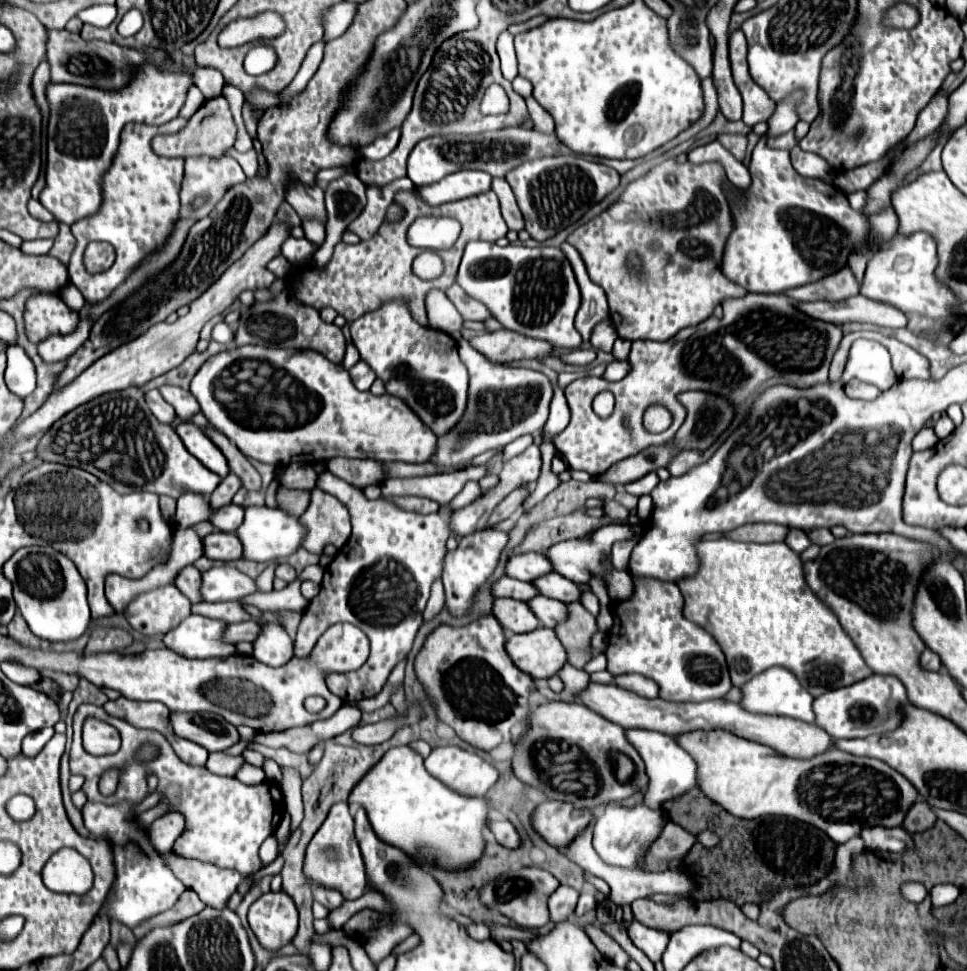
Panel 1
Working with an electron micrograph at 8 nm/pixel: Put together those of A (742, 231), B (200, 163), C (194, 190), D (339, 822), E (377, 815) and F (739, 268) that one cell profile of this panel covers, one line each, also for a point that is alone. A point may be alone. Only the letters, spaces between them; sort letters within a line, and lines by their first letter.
A F
B C
D
E

